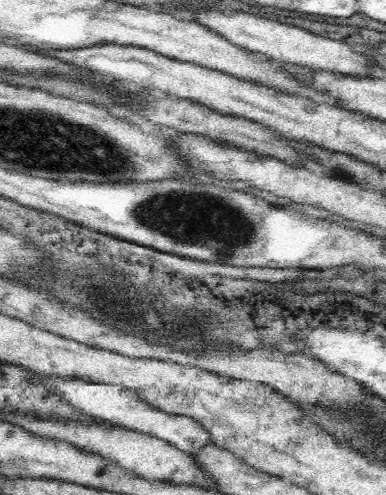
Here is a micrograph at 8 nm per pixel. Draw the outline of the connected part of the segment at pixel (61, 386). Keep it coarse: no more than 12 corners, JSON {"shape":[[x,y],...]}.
{"shape":[[27,370],[76,412],[148,434],[191,456],[213,445],[169,415],[119,384]]}

